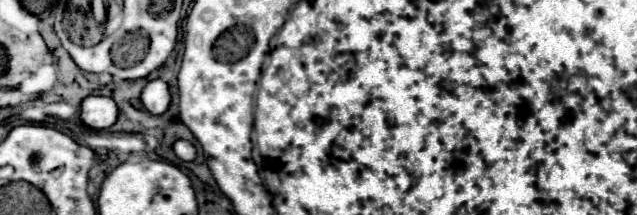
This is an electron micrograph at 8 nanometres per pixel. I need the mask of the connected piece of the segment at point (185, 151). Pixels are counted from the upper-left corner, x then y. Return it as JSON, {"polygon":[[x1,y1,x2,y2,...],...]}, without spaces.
{"polygon":[[176,141,174,143,174,153,182,159,182,161,194,161,196,159,196,147,190,141]]}

